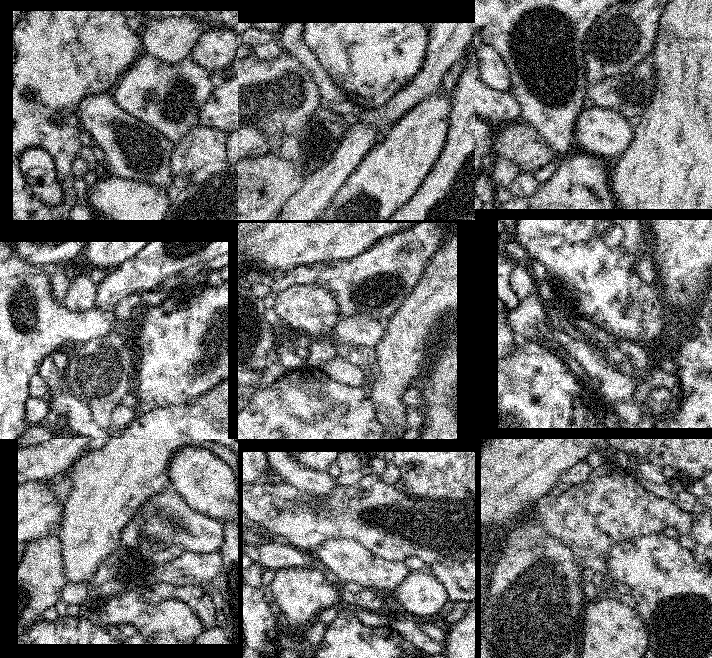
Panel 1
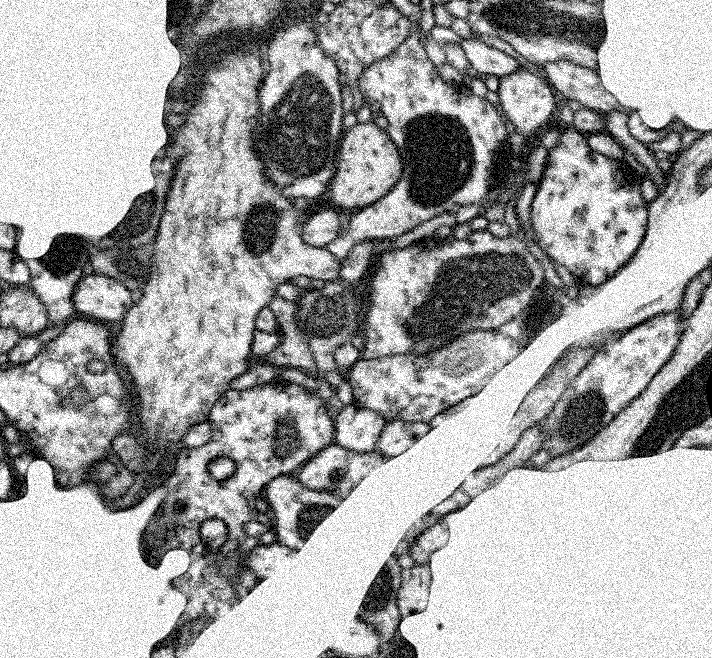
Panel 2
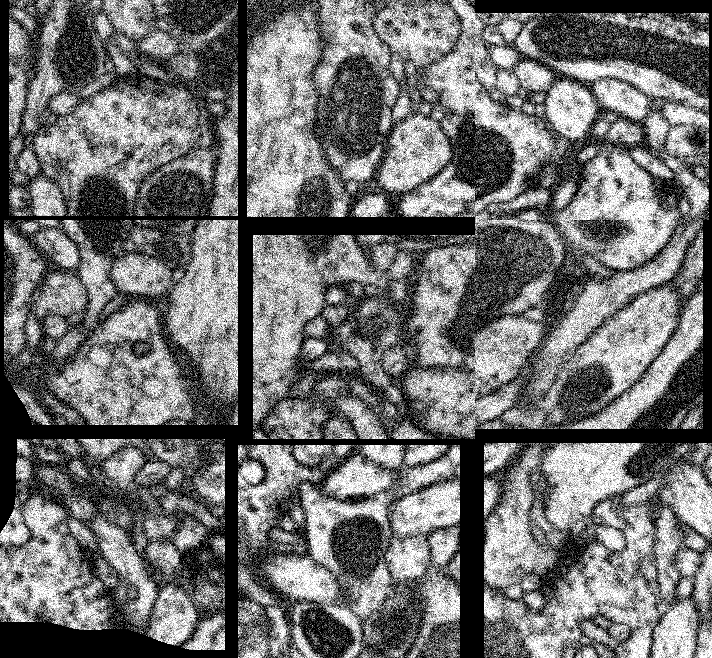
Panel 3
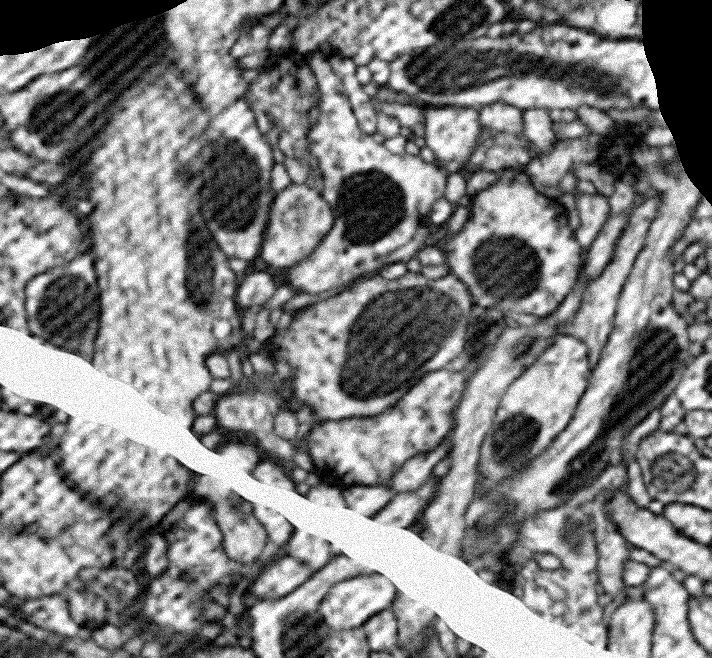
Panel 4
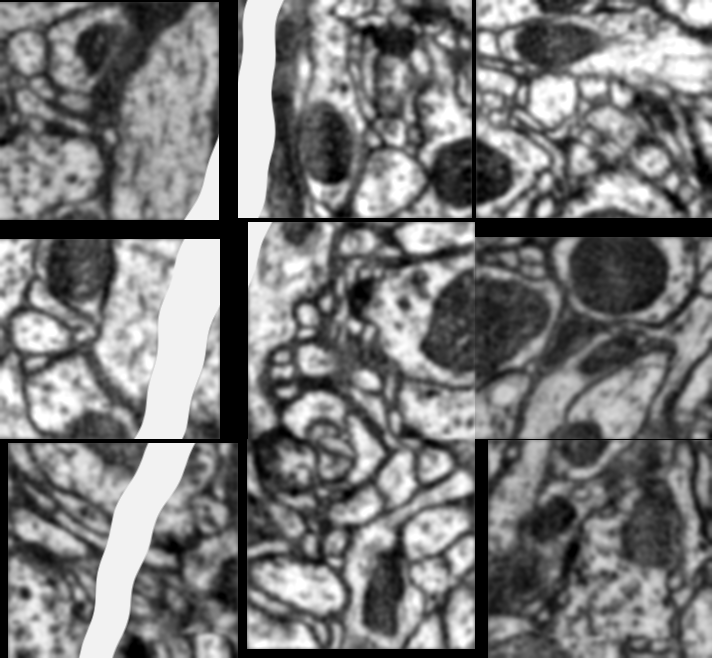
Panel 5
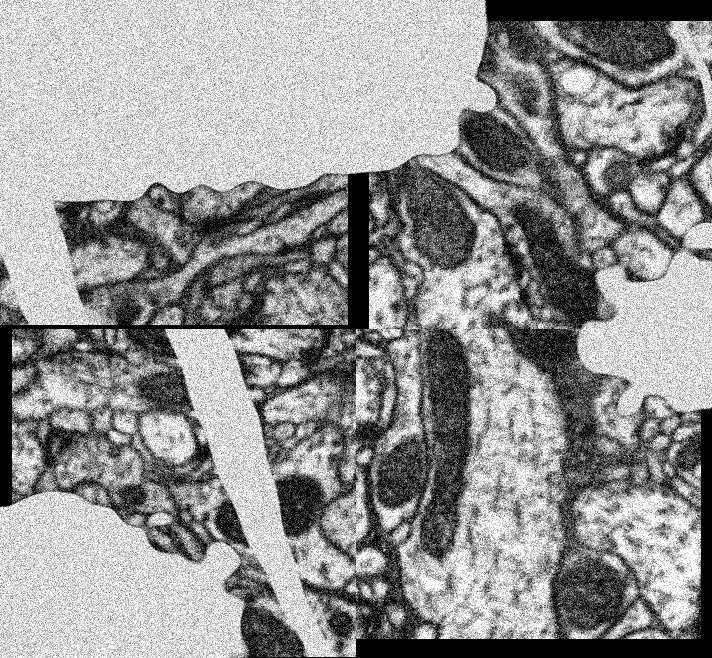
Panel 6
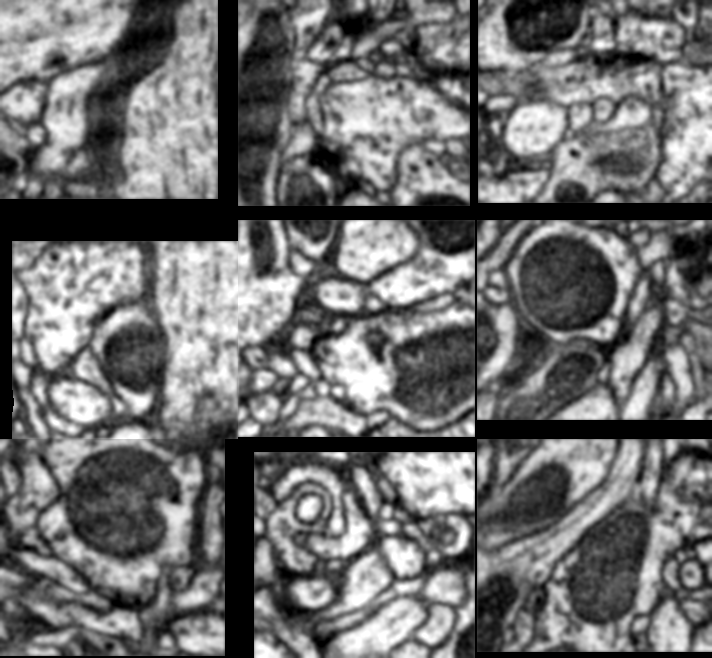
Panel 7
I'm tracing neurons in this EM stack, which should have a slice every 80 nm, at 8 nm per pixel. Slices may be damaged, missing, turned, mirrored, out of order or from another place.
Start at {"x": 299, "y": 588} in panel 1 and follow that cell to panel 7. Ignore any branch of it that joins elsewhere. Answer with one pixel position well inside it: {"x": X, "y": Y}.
{"x": 533, "y": 128}

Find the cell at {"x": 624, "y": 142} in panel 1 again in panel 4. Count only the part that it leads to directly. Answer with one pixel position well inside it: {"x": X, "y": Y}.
{"x": 16, "y": 432}

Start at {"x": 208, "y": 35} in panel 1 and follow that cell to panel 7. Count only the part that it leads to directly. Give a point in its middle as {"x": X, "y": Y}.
{"x": 406, "y": 558}

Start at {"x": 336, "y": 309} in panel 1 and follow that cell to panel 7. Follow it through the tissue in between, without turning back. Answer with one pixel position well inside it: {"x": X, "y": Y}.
{"x": 27, "y": 102}

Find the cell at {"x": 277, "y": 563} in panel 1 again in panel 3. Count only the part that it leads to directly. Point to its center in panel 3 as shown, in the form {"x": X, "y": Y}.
{"x": 534, "y": 77}

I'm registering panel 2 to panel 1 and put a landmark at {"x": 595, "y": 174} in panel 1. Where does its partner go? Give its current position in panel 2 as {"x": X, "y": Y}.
{"x": 94, "y": 340}

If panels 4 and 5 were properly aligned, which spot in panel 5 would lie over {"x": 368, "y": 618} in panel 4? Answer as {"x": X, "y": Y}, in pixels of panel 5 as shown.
{"x": 455, "y": 543}

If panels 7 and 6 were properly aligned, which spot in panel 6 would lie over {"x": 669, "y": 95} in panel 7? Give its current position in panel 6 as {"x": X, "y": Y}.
{"x": 34, "y": 392}

